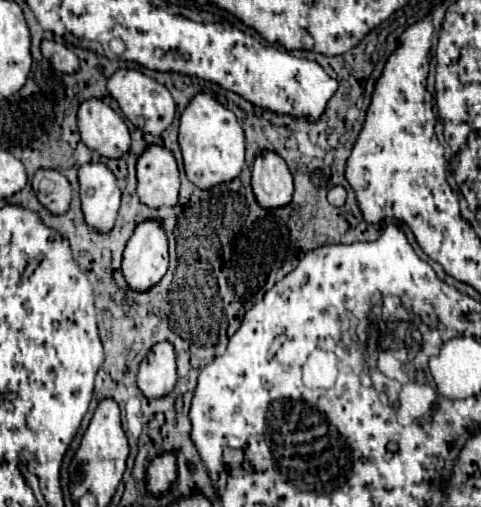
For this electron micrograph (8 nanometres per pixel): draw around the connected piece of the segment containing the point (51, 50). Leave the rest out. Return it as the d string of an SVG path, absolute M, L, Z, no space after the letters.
M42 41L42 55L60 73L76 73L80 69L78 57L70 49L66 49L64 45L58 45L54 41Z

